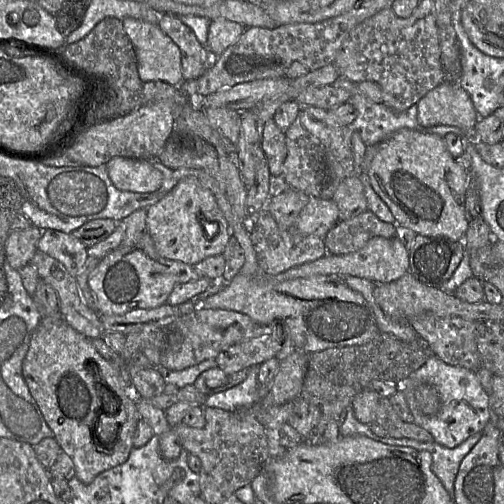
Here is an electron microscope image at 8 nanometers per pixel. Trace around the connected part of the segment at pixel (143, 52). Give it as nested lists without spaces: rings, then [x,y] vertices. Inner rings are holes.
[[[131,17],[123,19],[122,23],[136,53],[140,79],[143,82],[160,80],[172,86],[179,86],[183,82],[181,52],[173,40],[157,24],[144,22]]]

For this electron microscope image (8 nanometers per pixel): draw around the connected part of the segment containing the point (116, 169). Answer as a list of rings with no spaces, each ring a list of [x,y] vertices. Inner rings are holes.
[[[114,157],[106,166],[112,183],[119,190],[149,193],[159,189],[164,181],[162,172],[148,159]]]

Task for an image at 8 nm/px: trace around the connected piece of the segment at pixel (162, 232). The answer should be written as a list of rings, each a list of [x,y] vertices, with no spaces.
[[[193,177],[181,179],[166,196],[148,207],[146,223],[160,256],[192,266],[207,257],[222,254],[231,237],[230,225],[215,196]]]

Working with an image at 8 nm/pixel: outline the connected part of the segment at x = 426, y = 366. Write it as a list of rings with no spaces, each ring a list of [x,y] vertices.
[[[432,354],[400,385],[414,423],[426,429],[434,441],[454,448],[470,436],[482,432],[494,416],[489,408],[489,394],[482,387],[475,371],[445,363]]]

